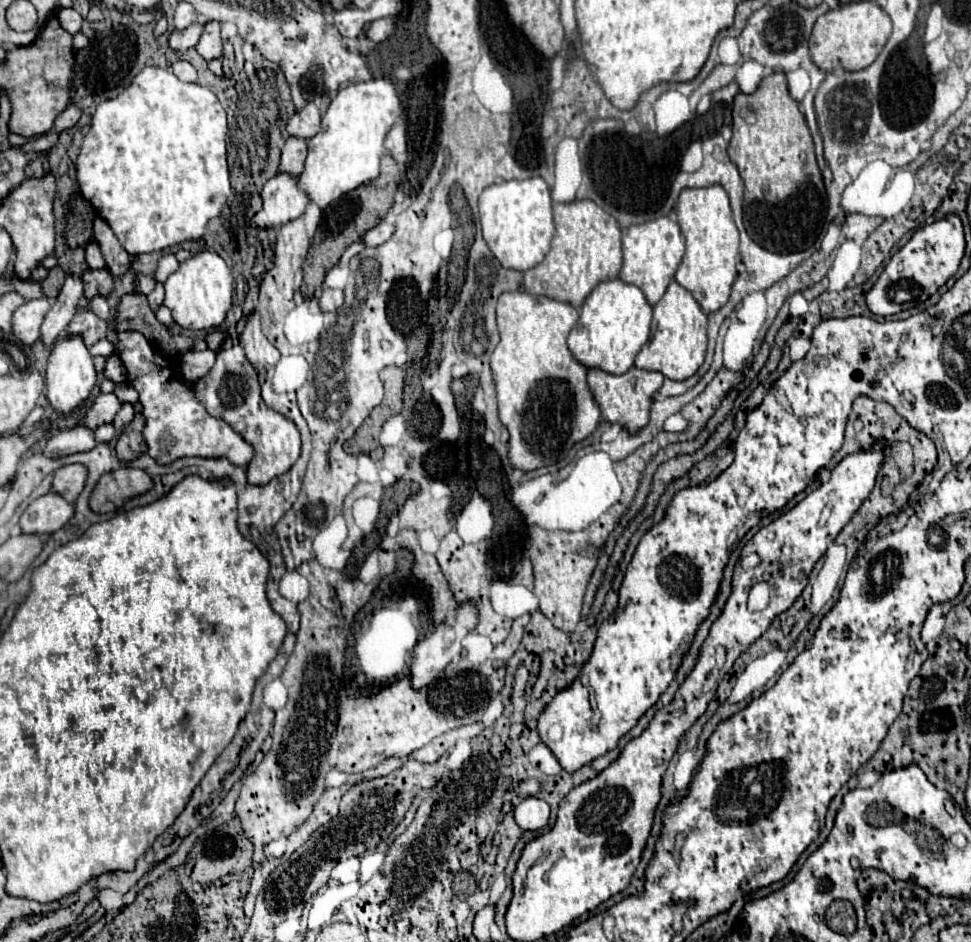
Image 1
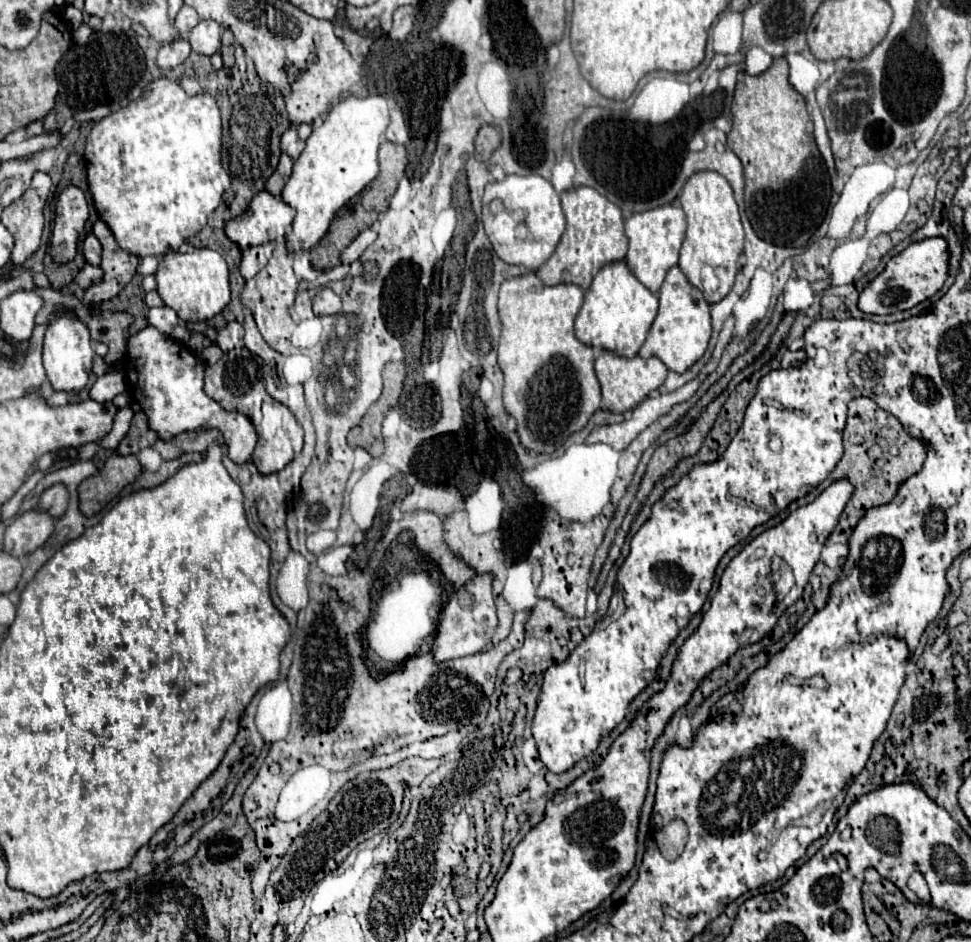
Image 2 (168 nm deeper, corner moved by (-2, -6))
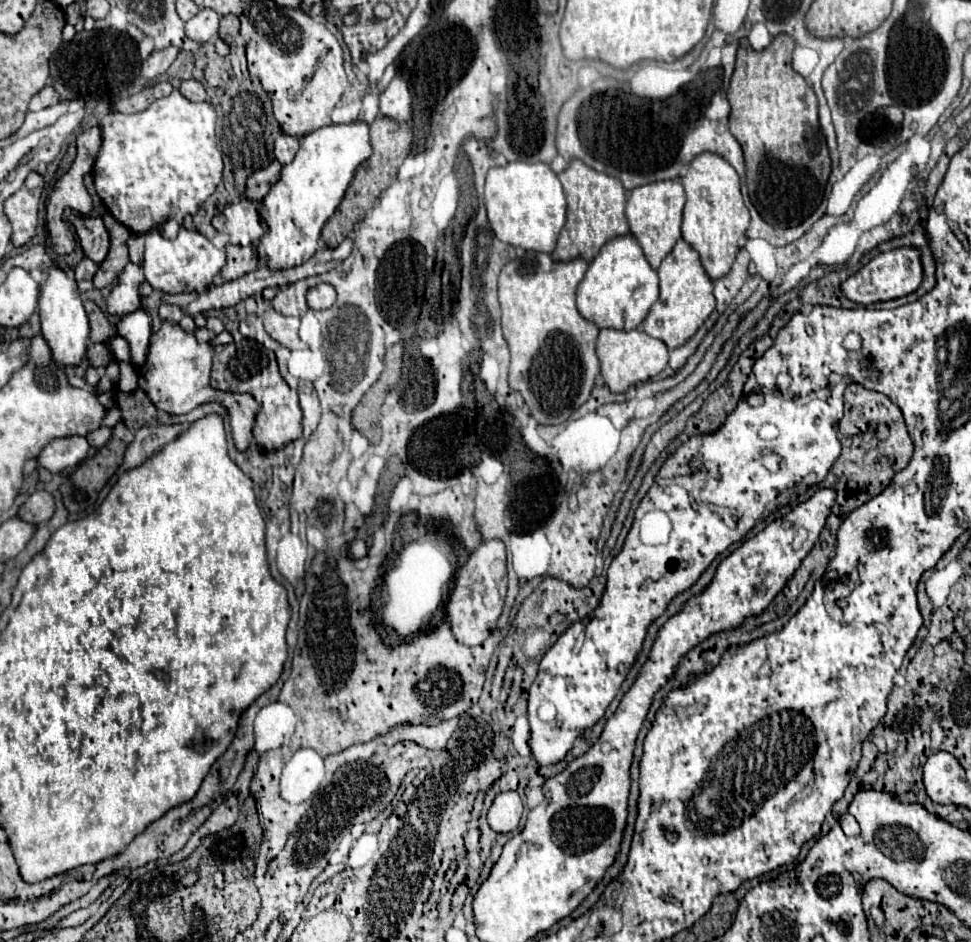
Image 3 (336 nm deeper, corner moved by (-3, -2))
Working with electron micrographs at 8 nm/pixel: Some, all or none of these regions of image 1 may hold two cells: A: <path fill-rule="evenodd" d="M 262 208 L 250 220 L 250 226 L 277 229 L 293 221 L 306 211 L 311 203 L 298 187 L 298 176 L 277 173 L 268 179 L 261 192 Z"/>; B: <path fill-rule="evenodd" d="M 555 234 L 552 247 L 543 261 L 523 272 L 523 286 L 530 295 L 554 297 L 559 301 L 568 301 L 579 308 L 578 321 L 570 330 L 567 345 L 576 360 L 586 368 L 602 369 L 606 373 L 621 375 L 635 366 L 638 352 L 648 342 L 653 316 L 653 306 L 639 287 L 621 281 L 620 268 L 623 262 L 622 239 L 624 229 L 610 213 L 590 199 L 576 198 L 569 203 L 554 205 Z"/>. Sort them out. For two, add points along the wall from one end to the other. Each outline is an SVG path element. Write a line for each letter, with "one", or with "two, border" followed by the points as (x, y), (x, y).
A: one
B: two, border (618, 277), (601, 280), (585, 297), (579, 308)

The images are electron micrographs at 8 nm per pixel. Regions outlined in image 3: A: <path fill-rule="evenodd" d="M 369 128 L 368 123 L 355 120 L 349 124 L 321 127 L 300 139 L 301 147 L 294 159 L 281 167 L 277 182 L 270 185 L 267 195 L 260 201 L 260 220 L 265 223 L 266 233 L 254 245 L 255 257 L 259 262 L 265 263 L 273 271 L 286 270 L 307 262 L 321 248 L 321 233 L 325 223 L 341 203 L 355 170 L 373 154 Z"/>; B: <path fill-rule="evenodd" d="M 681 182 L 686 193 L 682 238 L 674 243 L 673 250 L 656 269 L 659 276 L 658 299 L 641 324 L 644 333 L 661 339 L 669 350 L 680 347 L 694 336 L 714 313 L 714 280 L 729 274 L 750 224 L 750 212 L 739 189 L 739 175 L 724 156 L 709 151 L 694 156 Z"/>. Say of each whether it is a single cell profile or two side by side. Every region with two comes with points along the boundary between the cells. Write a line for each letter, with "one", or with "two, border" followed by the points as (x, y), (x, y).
A: one
B: two, border (682, 238), (698, 253), (702, 267), (713, 280)

